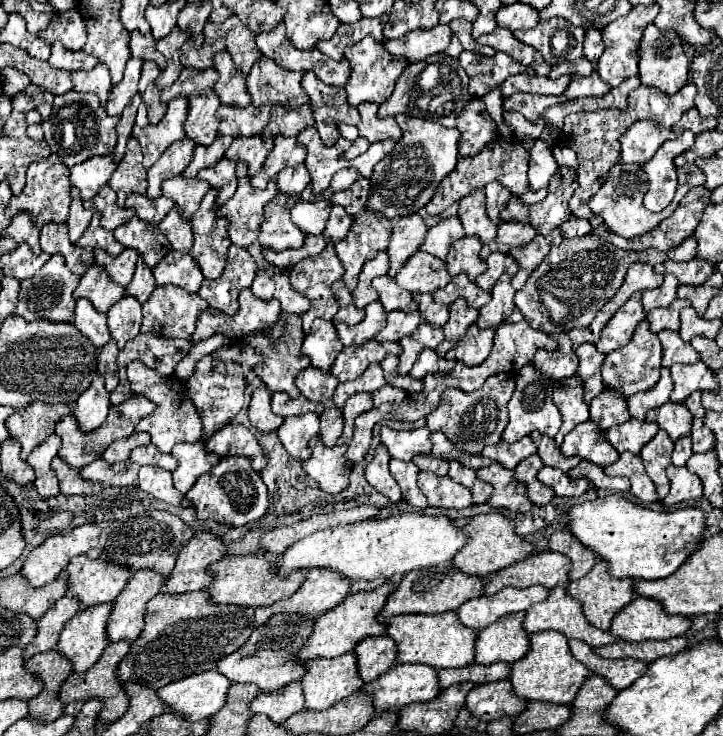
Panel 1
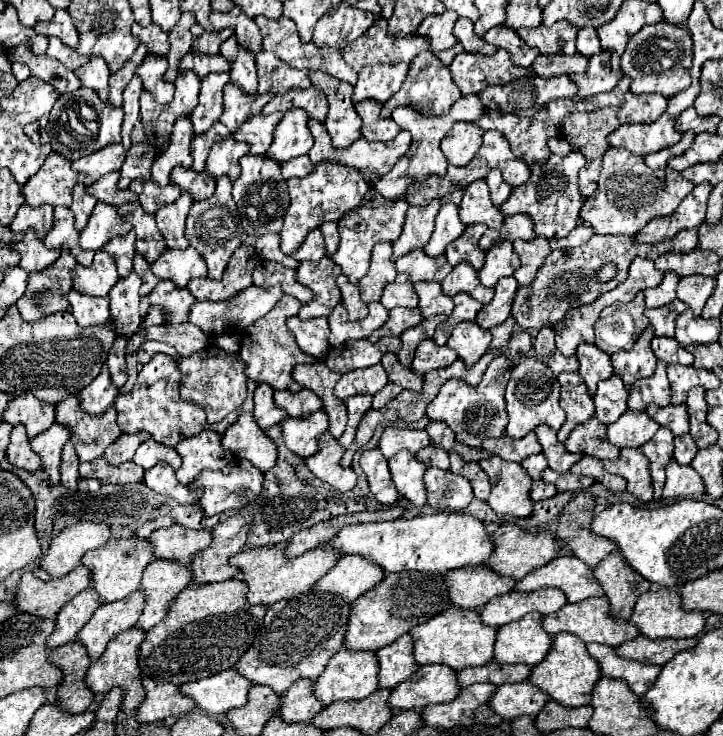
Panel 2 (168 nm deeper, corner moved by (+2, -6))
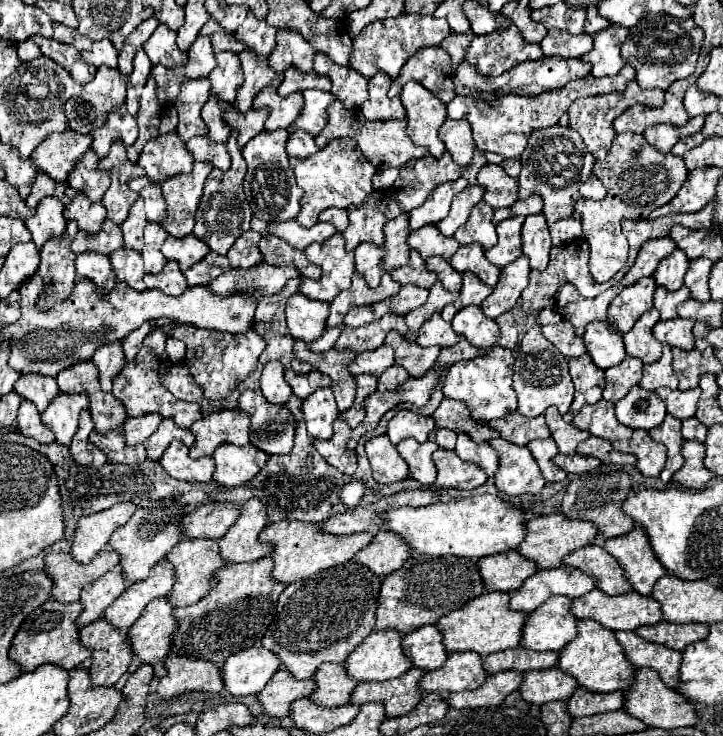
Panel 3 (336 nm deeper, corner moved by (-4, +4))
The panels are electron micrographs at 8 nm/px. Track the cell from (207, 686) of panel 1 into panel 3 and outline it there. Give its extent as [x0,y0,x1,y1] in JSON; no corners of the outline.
[222,646,280,696]

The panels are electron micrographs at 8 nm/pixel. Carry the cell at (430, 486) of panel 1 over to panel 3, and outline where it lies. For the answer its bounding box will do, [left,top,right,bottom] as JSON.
[432,448,488,490]

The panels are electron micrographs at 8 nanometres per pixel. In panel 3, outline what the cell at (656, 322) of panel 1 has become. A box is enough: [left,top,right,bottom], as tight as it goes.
[654,286,690,320]

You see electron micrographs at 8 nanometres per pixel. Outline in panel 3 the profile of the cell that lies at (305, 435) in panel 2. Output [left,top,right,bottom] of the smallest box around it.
[302,388,340,440]

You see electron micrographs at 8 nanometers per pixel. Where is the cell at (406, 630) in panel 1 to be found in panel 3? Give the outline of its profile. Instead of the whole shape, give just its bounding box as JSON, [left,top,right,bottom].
[436,592,528,654]

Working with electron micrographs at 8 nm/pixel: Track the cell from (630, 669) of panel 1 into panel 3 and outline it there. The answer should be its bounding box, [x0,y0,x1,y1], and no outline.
[616,632,682,688]

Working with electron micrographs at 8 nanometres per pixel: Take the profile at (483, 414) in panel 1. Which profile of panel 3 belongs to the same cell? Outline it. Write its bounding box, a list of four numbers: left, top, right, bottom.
[444,348,516,422]

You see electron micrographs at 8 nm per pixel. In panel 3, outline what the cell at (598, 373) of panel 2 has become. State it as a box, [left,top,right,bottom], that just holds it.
[584,322,626,370]

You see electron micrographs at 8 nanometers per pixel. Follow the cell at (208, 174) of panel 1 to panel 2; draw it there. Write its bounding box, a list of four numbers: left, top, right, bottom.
[206,136,248,182]

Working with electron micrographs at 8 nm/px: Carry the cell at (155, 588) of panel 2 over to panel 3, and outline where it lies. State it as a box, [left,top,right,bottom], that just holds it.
[164,538,226,608]

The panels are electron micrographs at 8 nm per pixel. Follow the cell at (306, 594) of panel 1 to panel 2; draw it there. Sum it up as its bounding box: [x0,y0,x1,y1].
[312,556,384,602]

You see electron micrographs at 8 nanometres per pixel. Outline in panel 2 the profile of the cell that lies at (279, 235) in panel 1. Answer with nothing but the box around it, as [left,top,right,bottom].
[280,162,370,254]

